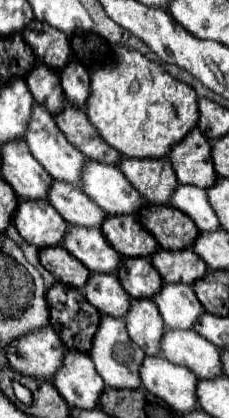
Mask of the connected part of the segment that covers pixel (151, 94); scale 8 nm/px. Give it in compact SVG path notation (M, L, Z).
M114 46L114 60L104 66L94 66L90 72L90 96L86 100L86 114L100 136L120 154L132 158L158 158L166 156L170 148L196 126L198 96L192 86L172 78L158 62L148 60L138 50L128 46Z

